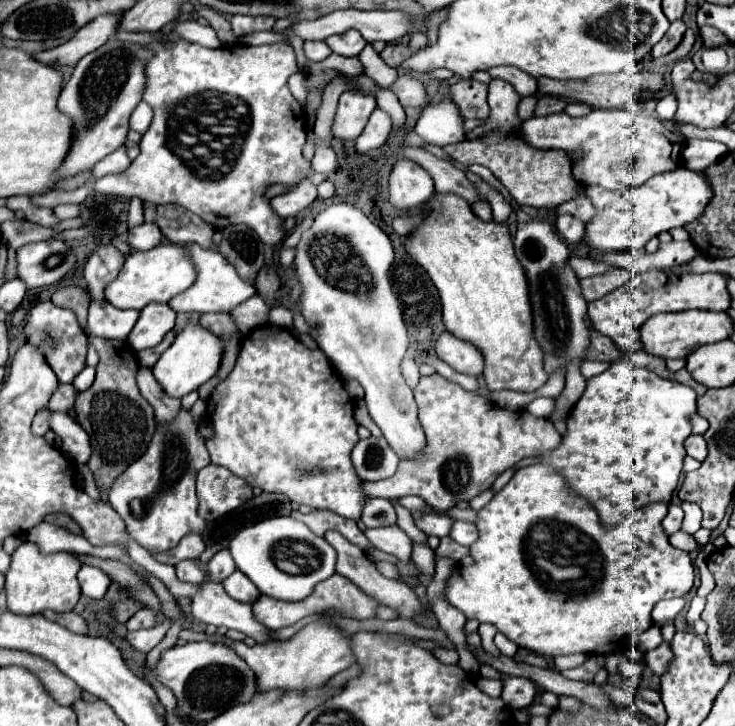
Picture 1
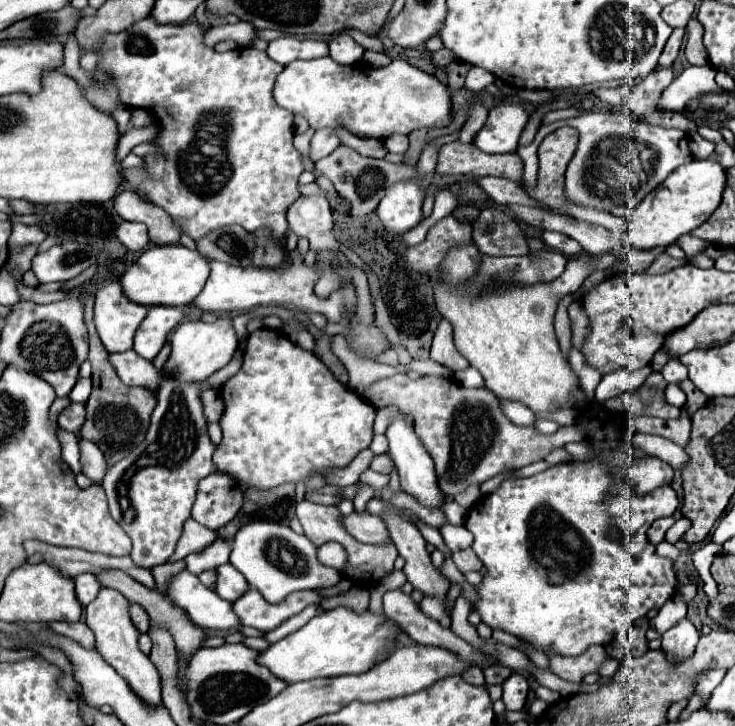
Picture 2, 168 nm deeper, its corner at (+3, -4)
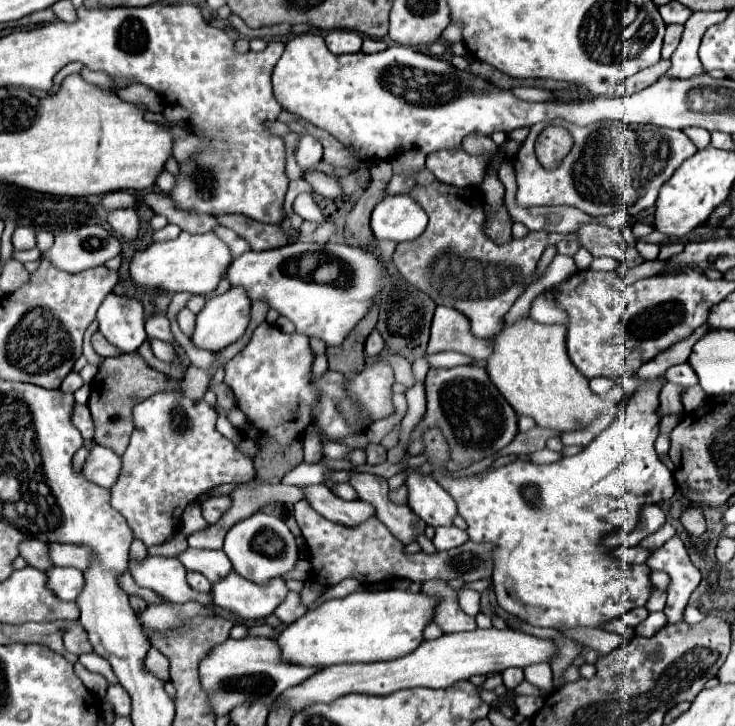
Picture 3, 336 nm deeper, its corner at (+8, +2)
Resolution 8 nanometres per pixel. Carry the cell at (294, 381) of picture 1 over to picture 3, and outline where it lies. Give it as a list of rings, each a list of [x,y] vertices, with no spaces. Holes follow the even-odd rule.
[[[262,323],[256,327],[248,345],[226,363],[224,383],[238,397],[238,407],[250,423],[248,431],[244,431],[244,441],[238,443],[242,453],[254,457],[270,439],[276,439],[280,445],[288,445],[292,439],[300,439],[310,425],[318,425],[322,429],[324,443],[338,441],[340,437],[366,429],[366,425],[354,429],[336,409],[336,403],[346,397],[346,391],[342,389],[344,375],[328,371],[320,381],[312,381],[312,361],[314,355],[306,335],[288,335],[270,323]]]

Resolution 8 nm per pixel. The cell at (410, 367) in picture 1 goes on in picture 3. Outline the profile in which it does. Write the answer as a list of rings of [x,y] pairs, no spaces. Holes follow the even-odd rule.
[[[374,329],[368,337],[366,337],[366,343],[364,343],[364,353],[370,355],[370,357],[376,357],[380,355],[380,351],[384,349],[384,341],[380,337],[380,333]]]

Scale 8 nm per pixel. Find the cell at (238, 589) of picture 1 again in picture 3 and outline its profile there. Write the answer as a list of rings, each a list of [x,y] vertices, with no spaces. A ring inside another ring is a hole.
[[[186,549],[178,555],[178,561],[186,567],[186,571],[198,571],[208,581],[218,581],[232,571],[228,557],[224,551],[208,551],[208,549]]]

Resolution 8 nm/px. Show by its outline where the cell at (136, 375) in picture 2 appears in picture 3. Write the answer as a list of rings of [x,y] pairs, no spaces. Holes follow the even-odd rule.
[[[96,331],[96,333],[92,335],[92,347],[94,347],[94,351],[96,351],[98,355],[102,355],[102,357],[116,357],[116,355],[118,355],[118,349],[116,349],[114,345],[110,345],[110,343],[106,341],[106,337],[102,337],[100,331]]]

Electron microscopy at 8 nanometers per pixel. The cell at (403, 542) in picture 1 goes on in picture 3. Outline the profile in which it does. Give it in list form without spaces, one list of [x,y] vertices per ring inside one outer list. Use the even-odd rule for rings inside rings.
[[[308,485],[308,487],[302,487],[302,493],[306,493],[304,499],[322,517],[330,521],[338,521],[348,527],[354,527],[374,515],[374,507],[370,503],[358,501],[358,499],[344,501],[336,497],[326,485]]]

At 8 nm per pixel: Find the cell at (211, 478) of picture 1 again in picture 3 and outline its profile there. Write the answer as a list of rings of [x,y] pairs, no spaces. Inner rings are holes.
[[[224,495],[224,497],[210,497],[210,499],[202,501],[200,507],[202,507],[202,517],[212,525],[230,507],[230,497],[228,495]]]

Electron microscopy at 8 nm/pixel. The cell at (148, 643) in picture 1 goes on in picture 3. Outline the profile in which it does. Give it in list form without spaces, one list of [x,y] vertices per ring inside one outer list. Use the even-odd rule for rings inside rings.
[[[150,649],[148,651],[148,657],[146,657],[146,669],[156,675],[160,681],[168,681],[168,669],[170,669],[170,663],[166,661],[166,657],[158,651],[158,649]]]

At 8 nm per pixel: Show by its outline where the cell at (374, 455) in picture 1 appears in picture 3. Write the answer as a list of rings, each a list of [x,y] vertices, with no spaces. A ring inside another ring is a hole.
[[[300,463],[298,467],[294,467],[290,473],[286,473],[286,477],[282,479],[284,485],[316,485],[316,483],[326,483],[326,473],[330,471],[330,467],[326,465],[310,465],[310,463]]]

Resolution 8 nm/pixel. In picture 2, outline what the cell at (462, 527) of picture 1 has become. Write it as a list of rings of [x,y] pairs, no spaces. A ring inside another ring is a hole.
[[[447,523],[447,525],[443,525],[439,531],[441,531],[443,539],[445,539],[445,545],[447,545],[451,551],[467,549],[467,547],[471,547],[471,543],[473,543],[471,531],[467,531],[463,525],[451,525],[451,523]]]

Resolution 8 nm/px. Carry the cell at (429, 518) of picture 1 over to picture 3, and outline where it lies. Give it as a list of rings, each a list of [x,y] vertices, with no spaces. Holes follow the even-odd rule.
[[[336,483],[334,487],[332,487],[332,493],[336,495],[336,497],[340,497],[340,499],[358,499],[358,495],[356,495],[356,491],[350,487],[350,485],[346,485],[346,483]]]

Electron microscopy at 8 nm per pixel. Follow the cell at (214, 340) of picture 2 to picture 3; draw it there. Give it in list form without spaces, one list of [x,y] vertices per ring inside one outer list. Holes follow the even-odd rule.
[[[230,287],[226,293],[210,297],[206,301],[204,309],[196,317],[196,329],[192,335],[194,345],[216,353],[220,349],[226,349],[236,339],[240,339],[250,323],[250,305],[252,305],[252,301],[250,301],[250,297],[246,297],[246,289],[238,289],[238,287]]]

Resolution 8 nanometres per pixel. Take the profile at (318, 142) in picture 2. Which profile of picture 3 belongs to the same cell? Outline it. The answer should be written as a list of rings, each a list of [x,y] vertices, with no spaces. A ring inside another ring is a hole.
[[[302,135],[296,151],[296,163],[306,171],[322,161],[322,145],[312,135]]]

